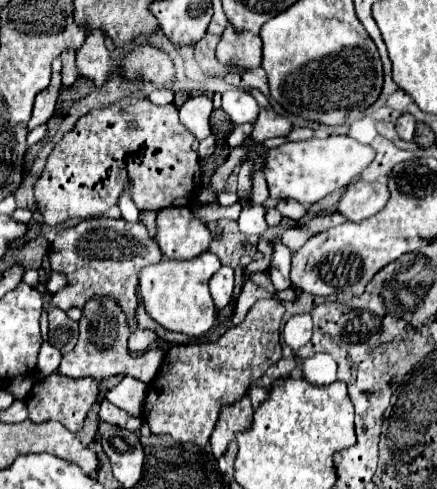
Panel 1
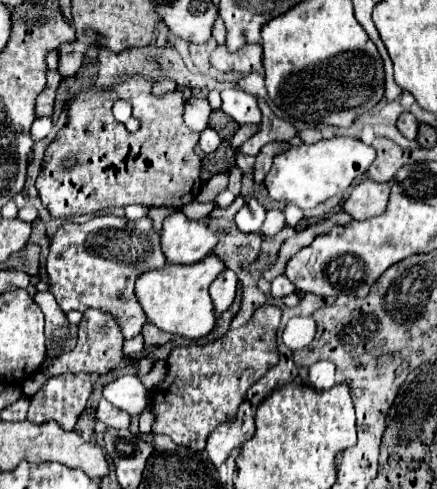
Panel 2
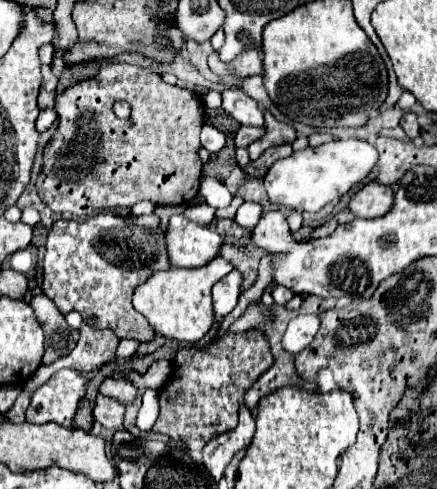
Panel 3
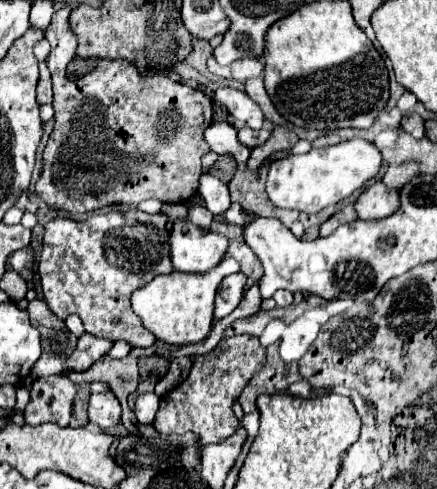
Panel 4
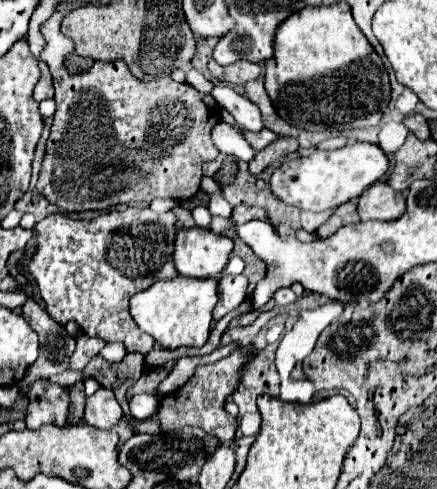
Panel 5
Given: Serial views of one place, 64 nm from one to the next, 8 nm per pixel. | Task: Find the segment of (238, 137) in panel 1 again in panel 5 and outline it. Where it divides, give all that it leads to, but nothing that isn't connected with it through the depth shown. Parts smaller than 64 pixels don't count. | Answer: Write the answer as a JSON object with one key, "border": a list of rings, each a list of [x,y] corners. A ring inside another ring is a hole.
{"border":[[[262,128],[262,132],[248,132],[248,130],[244,130],[242,136],[244,136],[244,140],[246,140],[254,150],[262,150],[262,148],[266,148],[270,142],[276,140],[276,134],[274,134],[272,130],[268,130],[268,128]]]}

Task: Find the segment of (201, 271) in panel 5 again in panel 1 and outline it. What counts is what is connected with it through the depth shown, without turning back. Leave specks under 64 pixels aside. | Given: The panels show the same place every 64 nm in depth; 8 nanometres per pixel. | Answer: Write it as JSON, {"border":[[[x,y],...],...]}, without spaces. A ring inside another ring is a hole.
{"border":[[[164,208],[156,218],[156,242],[170,260],[190,260],[206,252],[212,234],[206,224],[190,212],[190,208]]]}

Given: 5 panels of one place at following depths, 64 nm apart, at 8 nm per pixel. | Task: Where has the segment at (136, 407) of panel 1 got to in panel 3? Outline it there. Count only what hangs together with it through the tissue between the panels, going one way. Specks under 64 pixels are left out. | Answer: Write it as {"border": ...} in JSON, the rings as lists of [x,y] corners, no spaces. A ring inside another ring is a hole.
{"border":[[[109,378],[100,386],[99,393],[110,398],[116,398],[120,404],[128,406],[136,400],[138,396],[138,389],[126,379]]]}

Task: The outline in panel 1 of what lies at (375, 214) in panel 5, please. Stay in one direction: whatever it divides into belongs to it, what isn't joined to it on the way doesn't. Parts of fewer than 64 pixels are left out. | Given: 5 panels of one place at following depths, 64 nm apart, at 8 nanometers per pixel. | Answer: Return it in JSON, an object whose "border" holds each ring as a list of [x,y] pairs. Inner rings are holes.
{"border":[[[358,180],[344,190],[344,194],[336,206],[336,212],[344,214],[350,222],[360,222],[360,220],[380,212],[386,206],[388,196],[390,196],[390,192],[388,192],[386,182]]]}

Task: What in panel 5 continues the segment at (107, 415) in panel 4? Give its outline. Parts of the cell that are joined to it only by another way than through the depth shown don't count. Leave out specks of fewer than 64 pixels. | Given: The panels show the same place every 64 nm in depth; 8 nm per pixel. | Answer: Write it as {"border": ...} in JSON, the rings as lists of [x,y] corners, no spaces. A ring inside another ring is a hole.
{"border":[[[100,388],[86,400],[86,412],[84,412],[86,424],[96,426],[100,430],[110,430],[112,426],[118,424],[120,418],[122,418],[122,408],[112,390]]]}

